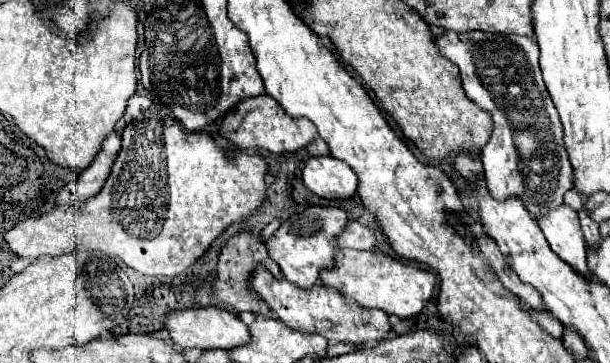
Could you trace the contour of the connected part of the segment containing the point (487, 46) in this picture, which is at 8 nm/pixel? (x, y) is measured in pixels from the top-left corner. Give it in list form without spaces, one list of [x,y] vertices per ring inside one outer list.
[[[443,31],[433,43],[443,57],[459,67],[465,93],[493,117],[493,135],[481,151],[491,197],[497,201],[521,197],[533,219],[541,219],[547,209],[559,207],[565,191],[573,187],[573,167],[565,153],[557,109],[541,77],[537,39],[487,37],[481,31],[471,31],[469,35]]]

